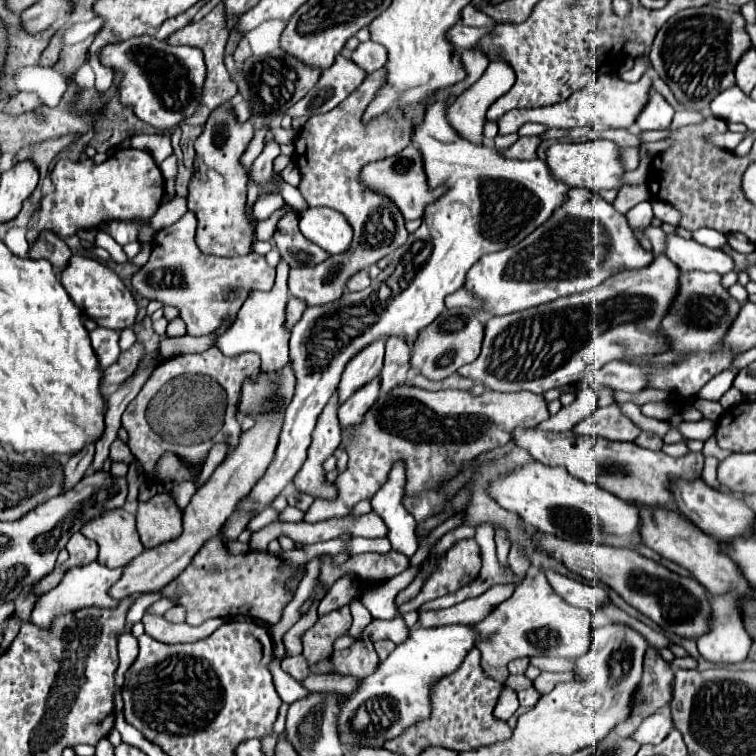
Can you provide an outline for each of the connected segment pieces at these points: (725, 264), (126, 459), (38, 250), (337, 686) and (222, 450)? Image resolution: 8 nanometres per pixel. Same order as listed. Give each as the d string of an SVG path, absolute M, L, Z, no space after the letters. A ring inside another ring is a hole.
M668 235L666 257L676 263L680 271L704 271L718 275L734 271L734 259L728 253L700 245L694 239L686 241L678 235Z
M116 439L116 441L112 443L112 447L110 447L110 461L112 461L112 463L122 461L122 463L130 465L130 463L134 461L134 457L130 455L130 449L128 449L120 439Z
M44 231L44 233L38 237L38 241L30 247L30 257L32 257L32 259L48 259L48 261L52 263L54 271L60 273L62 269L66 269L70 257L72 257L72 251L70 251L70 247L68 247L62 239L58 239L54 233Z
M308 675L308 679L302 681L302 687L306 687L308 691L338 691L338 693L344 693L344 695L350 695L354 693L360 683L358 677L352 677L352 675Z
M218 443L212 447L202 467L200 476L196 481L194 481L196 489L198 489L198 487L202 487L202 485L208 481L216 467L224 460L227 454L227 449L228 446L225 443Z

